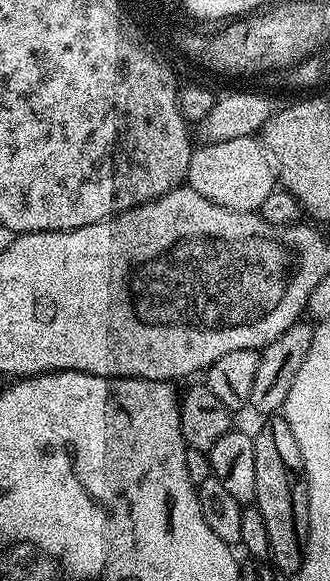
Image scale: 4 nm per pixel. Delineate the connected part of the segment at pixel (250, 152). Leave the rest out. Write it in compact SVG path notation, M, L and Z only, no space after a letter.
M253 136L228 138L222 142L206 142L194 149L187 184L195 192L199 192L199 196L203 196L223 208L257 212L260 211L263 200L267 200L267 196L271 196L271 192L275 188L275 166L274 163L273 166L269 163L269 158L271 159L270 151Z

